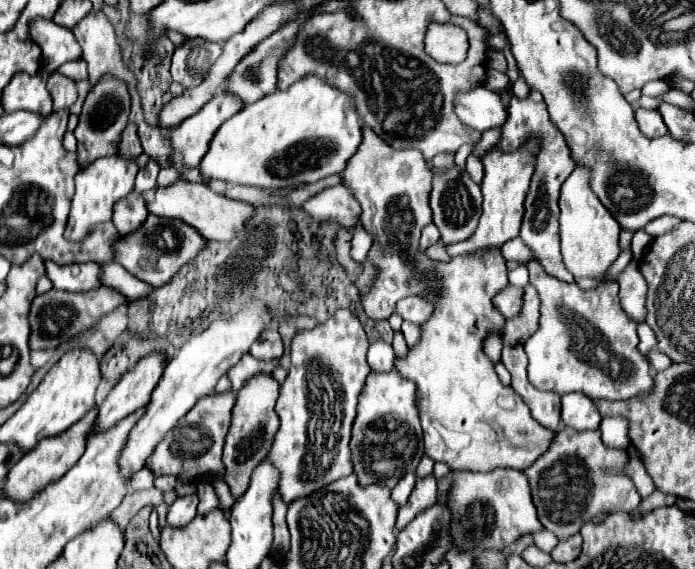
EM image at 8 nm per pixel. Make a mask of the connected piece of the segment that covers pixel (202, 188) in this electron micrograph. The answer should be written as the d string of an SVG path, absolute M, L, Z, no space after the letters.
M177 181L169 187L157 187L155 199L147 203L147 211L163 219L181 219L193 229L199 229L199 235L203 239L215 239L215 241L231 241L237 235L237 231L243 229L245 221L253 215L253 209L249 203L227 199L211 191L209 185L201 181L195 181L195 183Z

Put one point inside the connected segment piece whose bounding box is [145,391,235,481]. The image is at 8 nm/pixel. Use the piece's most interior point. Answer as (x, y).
(194, 447)

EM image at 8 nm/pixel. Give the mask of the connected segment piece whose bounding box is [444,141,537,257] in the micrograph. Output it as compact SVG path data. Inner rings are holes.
M529 141L523 149L517 149L515 153L499 153L499 149L493 147L481 159L483 167L485 167L485 175L481 181L483 213L481 213L481 219L479 219L475 233L469 239L457 243L457 245L461 245L461 249L444 245L451 257L473 255L477 251L489 251L489 249L501 249L507 241L511 241L519 235L521 217L523 217L523 203L525 203L525 195L527 195L529 181L533 175L533 167L535 167L535 157L533 157L535 149L537 149L537 141Z

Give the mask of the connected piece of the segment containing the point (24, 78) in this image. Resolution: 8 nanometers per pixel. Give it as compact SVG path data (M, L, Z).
M17 73L7 89L3 89L3 111L13 113L13 111L33 111L41 115L51 113L51 95L45 89L45 75L27 75L27 73Z

